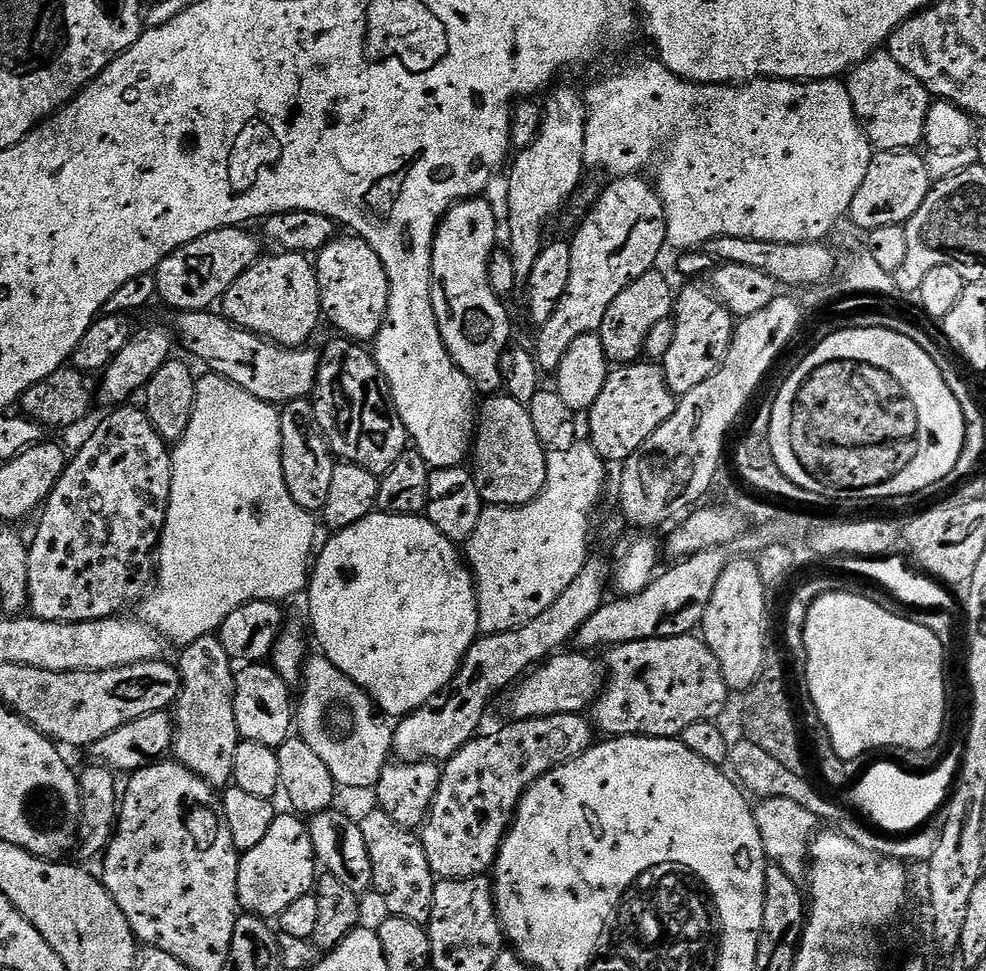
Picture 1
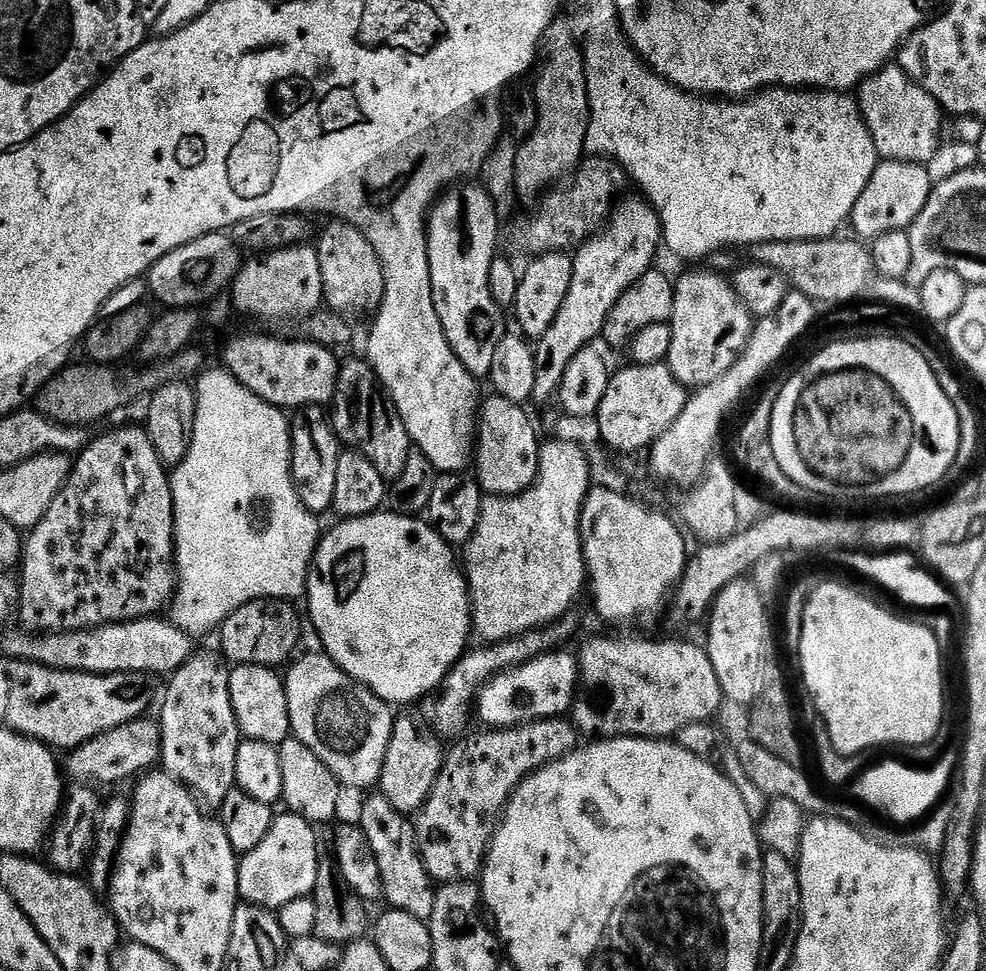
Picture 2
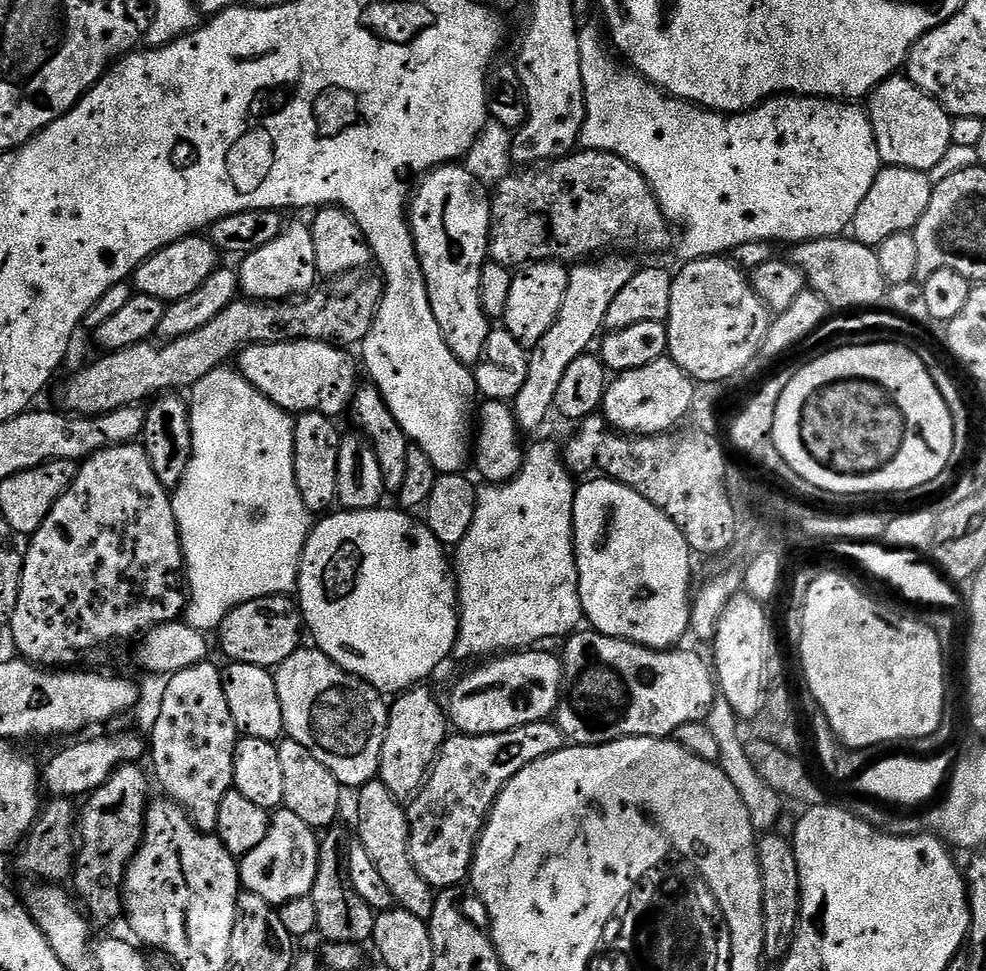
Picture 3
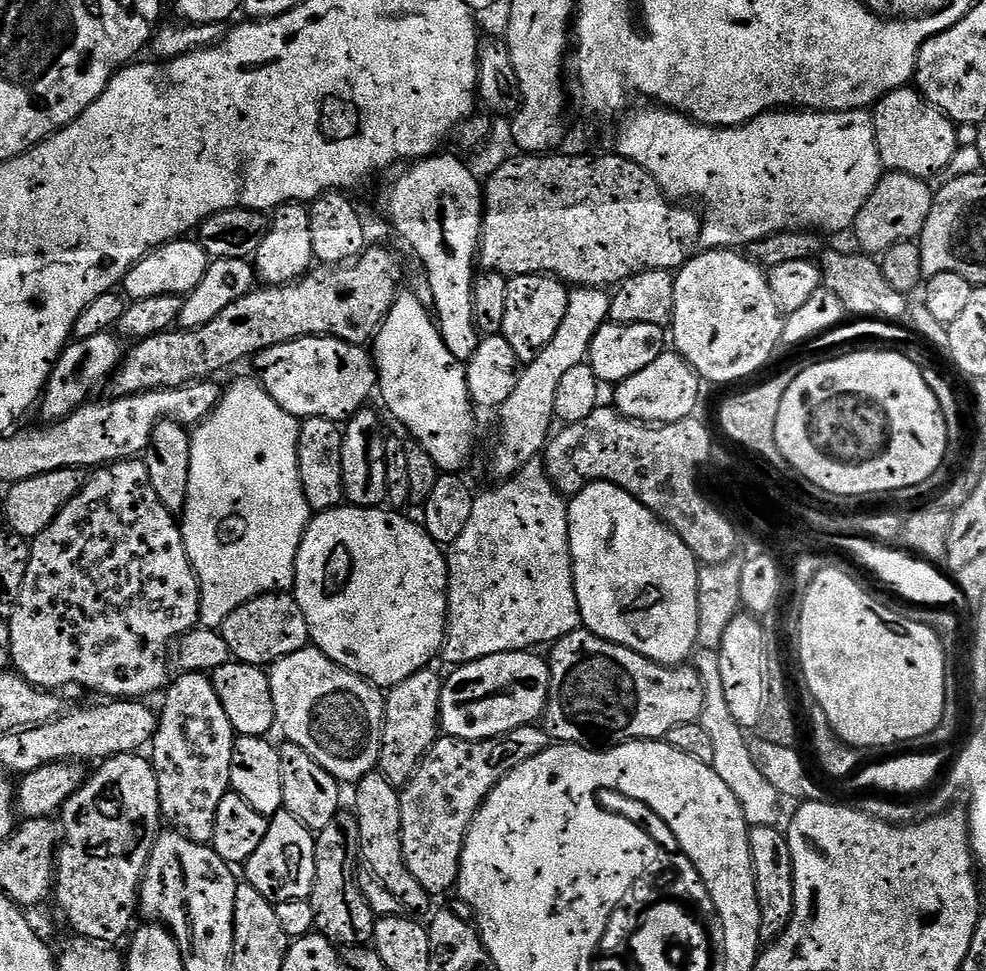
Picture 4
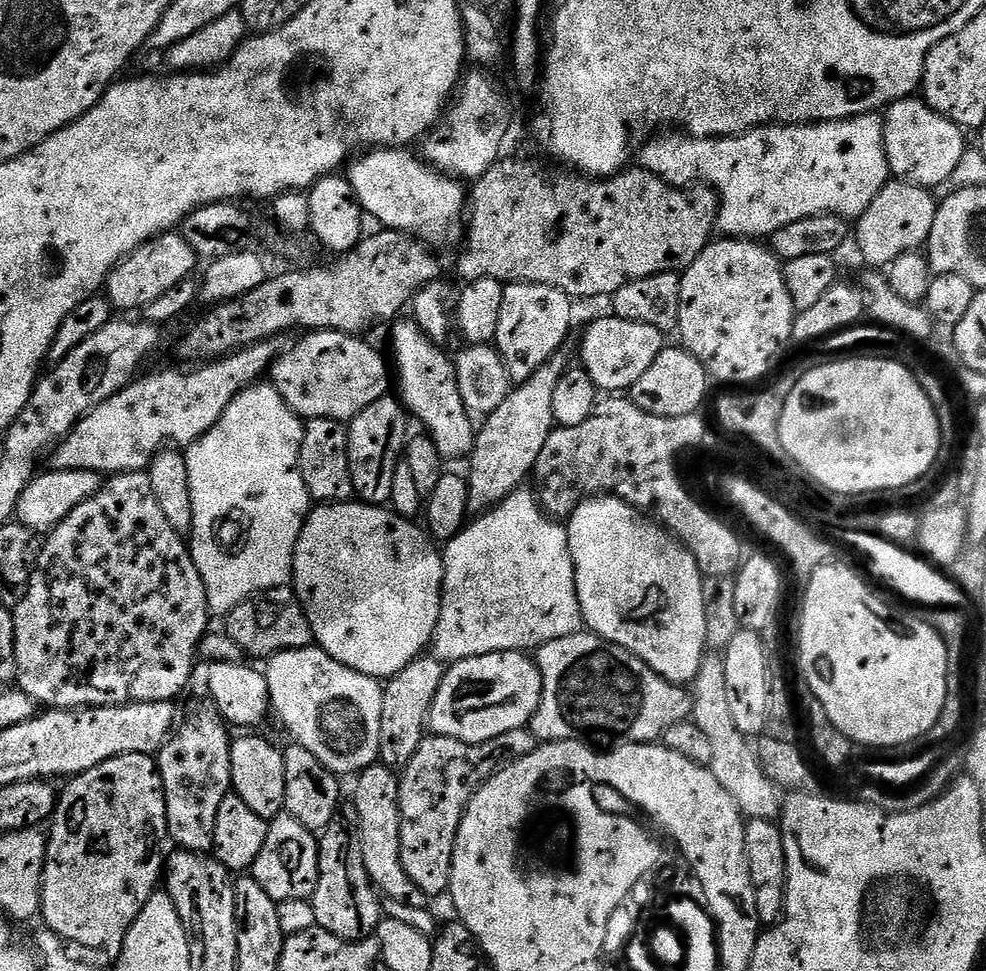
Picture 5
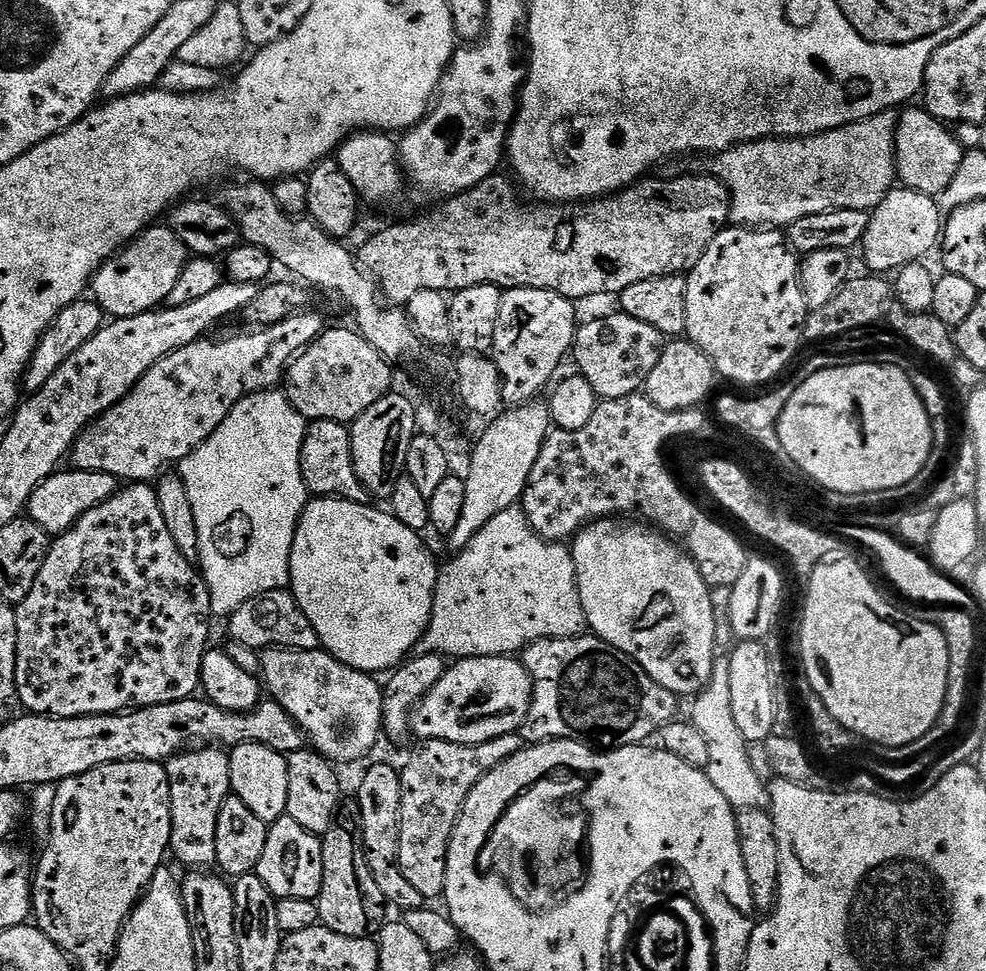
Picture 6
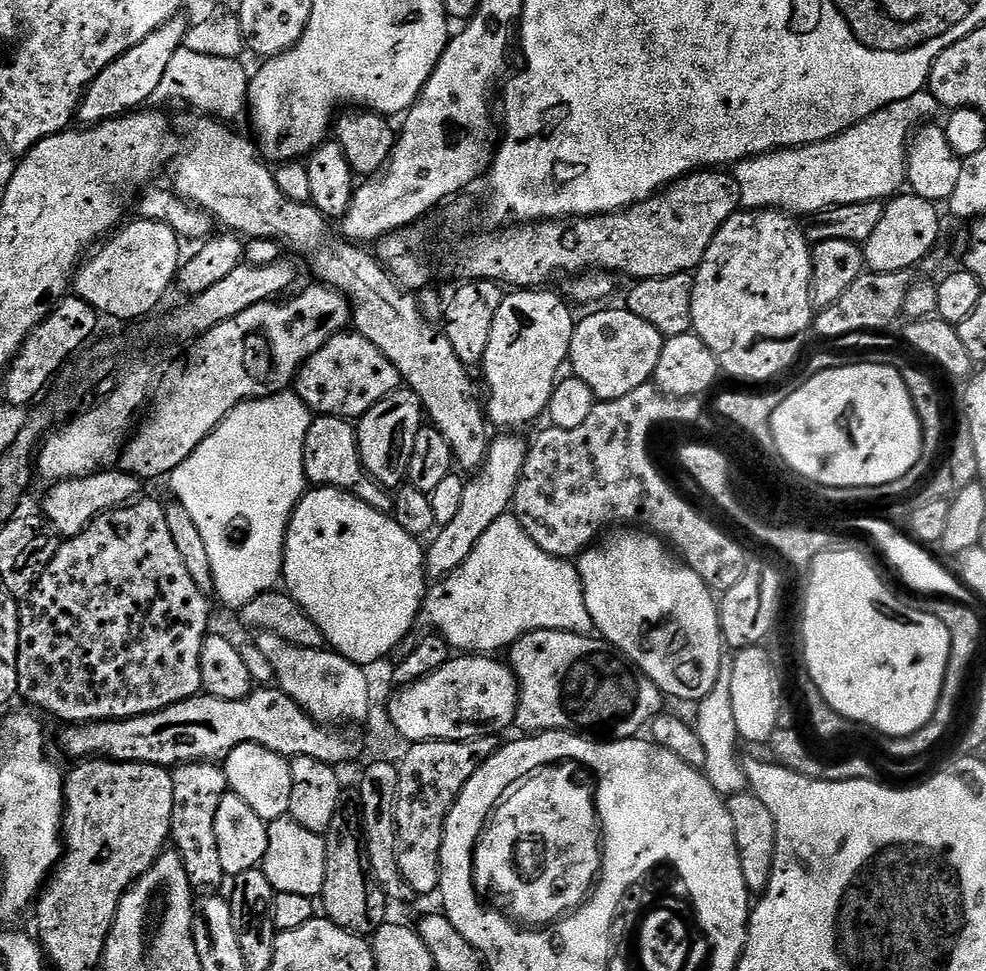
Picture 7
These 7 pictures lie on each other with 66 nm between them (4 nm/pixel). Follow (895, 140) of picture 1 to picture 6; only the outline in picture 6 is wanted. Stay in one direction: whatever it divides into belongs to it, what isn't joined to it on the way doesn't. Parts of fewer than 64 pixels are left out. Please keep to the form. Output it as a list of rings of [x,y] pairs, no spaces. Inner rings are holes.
[[[916,106],[905,107],[899,113],[896,121],[896,174],[903,187],[913,188],[927,196],[937,197],[954,181],[954,176],[958,173],[959,164],[963,160],[966,149],[957,139],[957,133],[945,121],[931,116],[927,107],[912,107]]]

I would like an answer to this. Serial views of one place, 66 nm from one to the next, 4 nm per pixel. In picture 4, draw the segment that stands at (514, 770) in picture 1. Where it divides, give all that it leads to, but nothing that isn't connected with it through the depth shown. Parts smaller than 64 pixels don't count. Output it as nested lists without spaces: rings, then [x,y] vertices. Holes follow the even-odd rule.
[[[539,723],[518,726],[518,730],[510,730],[501,736],[489,740],[463,740],[453,736],[441,735],[428,751],[426,759],[419,770],[412,775],[412,780],[400,792],[400,809],[402,810],[402,854],[406,858],[406,870],[414,874],[418,882],[433,896],[440,895],[455,885],[460,876],[460,855],[464,849],[464,839],[468,837],[468,827],[474,822],[478,810],[486,802],[490,790],[510,774],[522,762],[534,758],[534,754],[542,754],[550,746],[547,730]]]

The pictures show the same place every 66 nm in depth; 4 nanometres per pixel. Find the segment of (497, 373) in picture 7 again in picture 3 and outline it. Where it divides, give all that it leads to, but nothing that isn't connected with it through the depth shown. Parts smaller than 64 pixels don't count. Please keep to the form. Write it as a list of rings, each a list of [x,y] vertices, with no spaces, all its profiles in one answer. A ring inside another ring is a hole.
[[[538,260],[523,265],[513,275],[502,324],[523,348],[531,350],[542,338],[542,334],[546,334],[546,330],[554,326],[558,310],[562,310],[562,298],[566,298],[568,274],[569,269],[561,261]]]

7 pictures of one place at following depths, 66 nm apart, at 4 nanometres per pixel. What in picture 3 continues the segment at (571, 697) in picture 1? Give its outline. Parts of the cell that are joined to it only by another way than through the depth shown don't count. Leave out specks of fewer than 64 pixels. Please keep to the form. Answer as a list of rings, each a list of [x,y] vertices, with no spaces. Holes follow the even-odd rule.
[[[520,650],[515,654],[504,654],[499,658],[489,659],[481,668],[464,676],[452,688],[452,697],[446,700],[446,712],[450,724],[457,733],[466,736],[485,736],[498,734],[506,730],[514,730],[518,726],[526,726],[530,722],[547,720],[555,713],[556,704],[560,700],[560,684],[564,681],[564,666],[559,655],[552,652],[536,652],[540,650]]]

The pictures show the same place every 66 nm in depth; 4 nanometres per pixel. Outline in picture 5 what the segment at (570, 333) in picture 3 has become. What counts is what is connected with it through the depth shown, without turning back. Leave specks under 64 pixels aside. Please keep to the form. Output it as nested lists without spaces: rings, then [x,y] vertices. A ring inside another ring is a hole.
[[[557,354],[551,356],[540,369],[534,373],[534,375],[523,382],[517,383],[515,387],[511,389],[509,396],[502,406],[498,406],[496,410],[492,413],[485,415],[482,422],[484,425],[479,425],[477,434],[476,434],[476,445],[472,447],[472,454],[470,457],[470,463],[472,463],[472,476],[467,477],[468,482],[468,511],[472,514],[479,514],[482,512],[487,512],[489,508],[493,508],[496,504],[501,504],[511,492],[515,492],[517,488],[521,487],[525,483],[524,479],[531,477],[536,471],[536,463],[538,462],[538,454],[542,454],[542,446],[546,446],[546,438],[550,438],[552,429],[554,427],[554,421],[552,419],[552,411],[554,410],[554,390],[558,387],[558,378],[562,378],[562,374],[566,370],[566,363],[564,364],[563,355]]]

